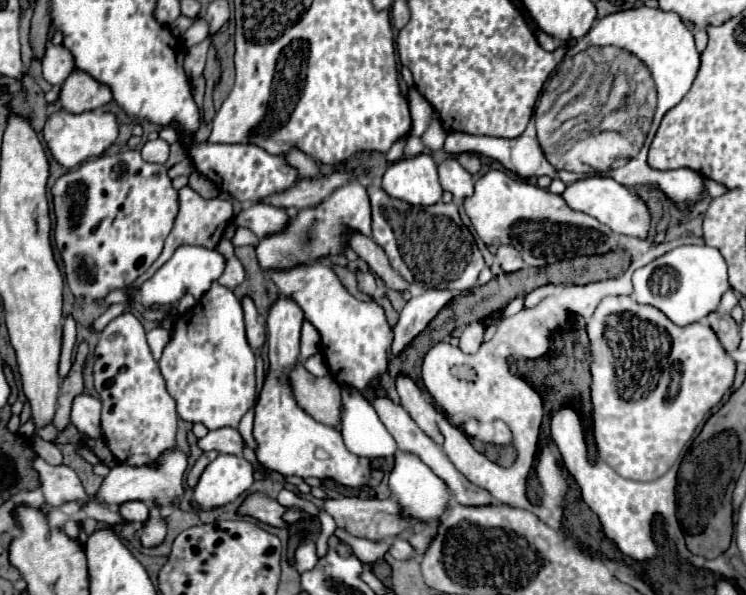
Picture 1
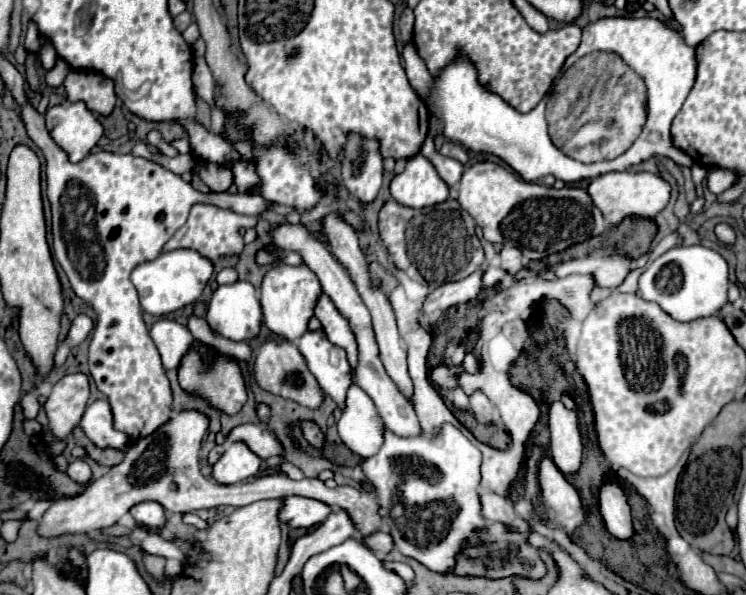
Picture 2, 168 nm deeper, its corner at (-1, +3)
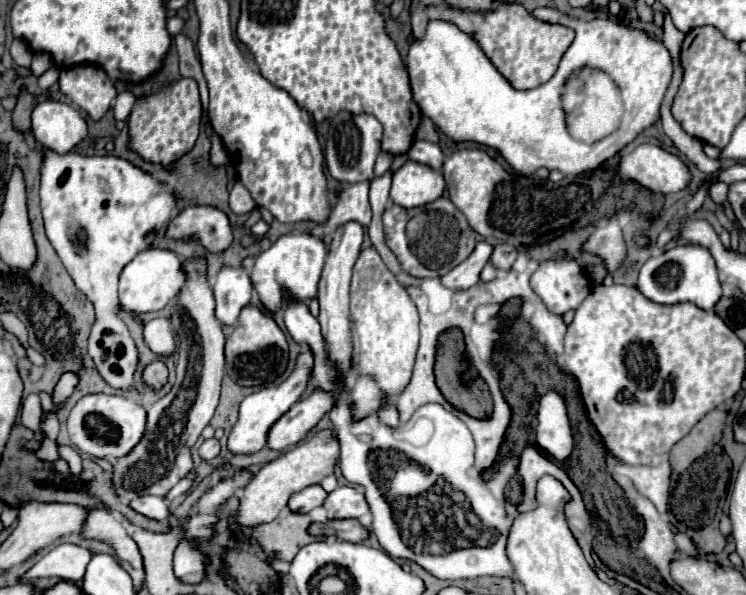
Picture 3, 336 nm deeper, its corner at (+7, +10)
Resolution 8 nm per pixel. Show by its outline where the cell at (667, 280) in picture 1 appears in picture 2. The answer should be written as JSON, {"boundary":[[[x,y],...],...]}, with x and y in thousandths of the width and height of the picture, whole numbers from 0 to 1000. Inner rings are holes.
{"boundary":[[[906,413],[879,434],[858,464],[858,497],[879,508],[903,538],[925,541],[944,531],[957,531],[973,508],[976,487],[973,437],[946,413]]]}

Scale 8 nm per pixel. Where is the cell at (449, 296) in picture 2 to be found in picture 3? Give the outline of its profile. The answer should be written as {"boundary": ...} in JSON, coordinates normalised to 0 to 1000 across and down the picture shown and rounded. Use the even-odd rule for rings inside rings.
{"boundary":[[[643,405],[625,439],[619,439],[614,449],[609,449],[606,455],[601,455],[590,469],[592,479],[598,479],[606,489],[625,489],[625,486],[635,482],[643,472],[643,455],[654,442],[654,435],[660,429],[660,418],[662,415],[657,408]]]}

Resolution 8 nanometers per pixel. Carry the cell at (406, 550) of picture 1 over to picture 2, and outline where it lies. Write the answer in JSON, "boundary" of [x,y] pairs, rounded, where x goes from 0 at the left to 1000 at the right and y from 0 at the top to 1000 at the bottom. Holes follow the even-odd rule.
{"boundary":[[[507,891],[507,894],[501,894],[501,897],[496,897],[496,901],[491,901],[488,908],[485,908],[485,914],[491,918],[491,921],[496,921],[499,928],[504,928],[507,934],[515,934],[515,931],[520,931],[523,924],[525,924],[525,901],[520,901],[520,894],[515,894],[515,891]]]}

